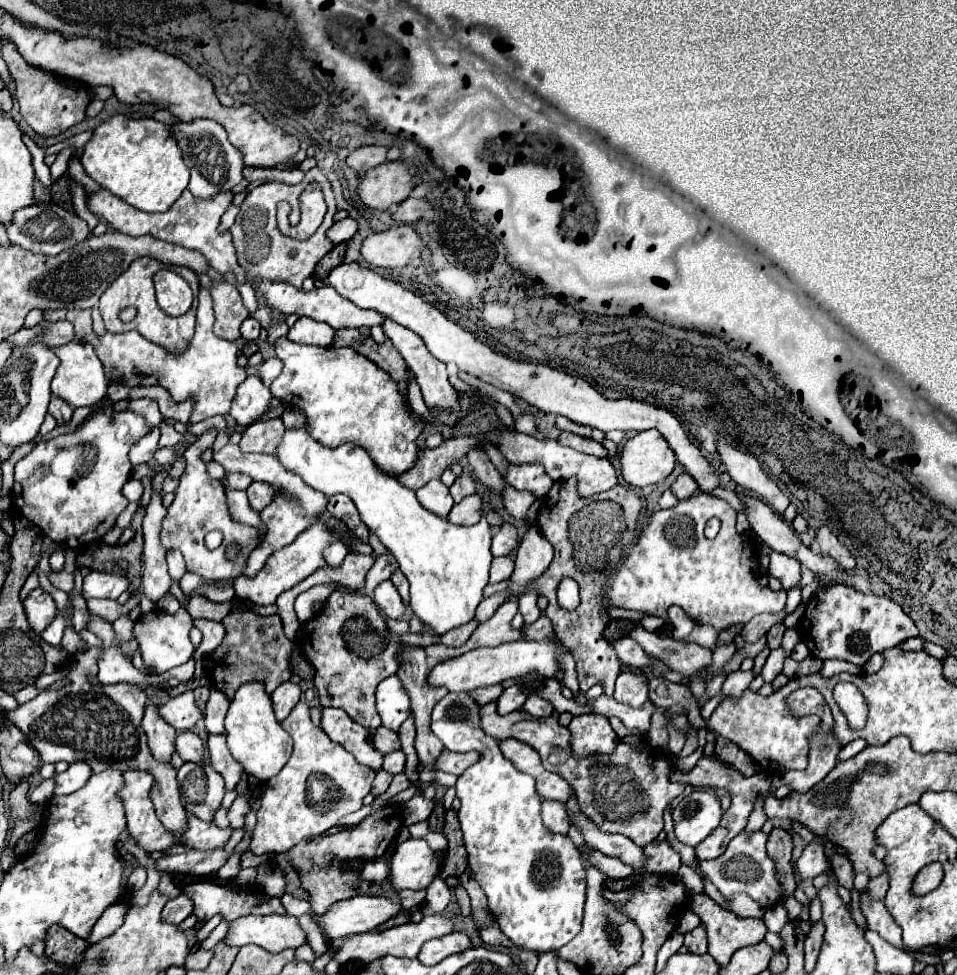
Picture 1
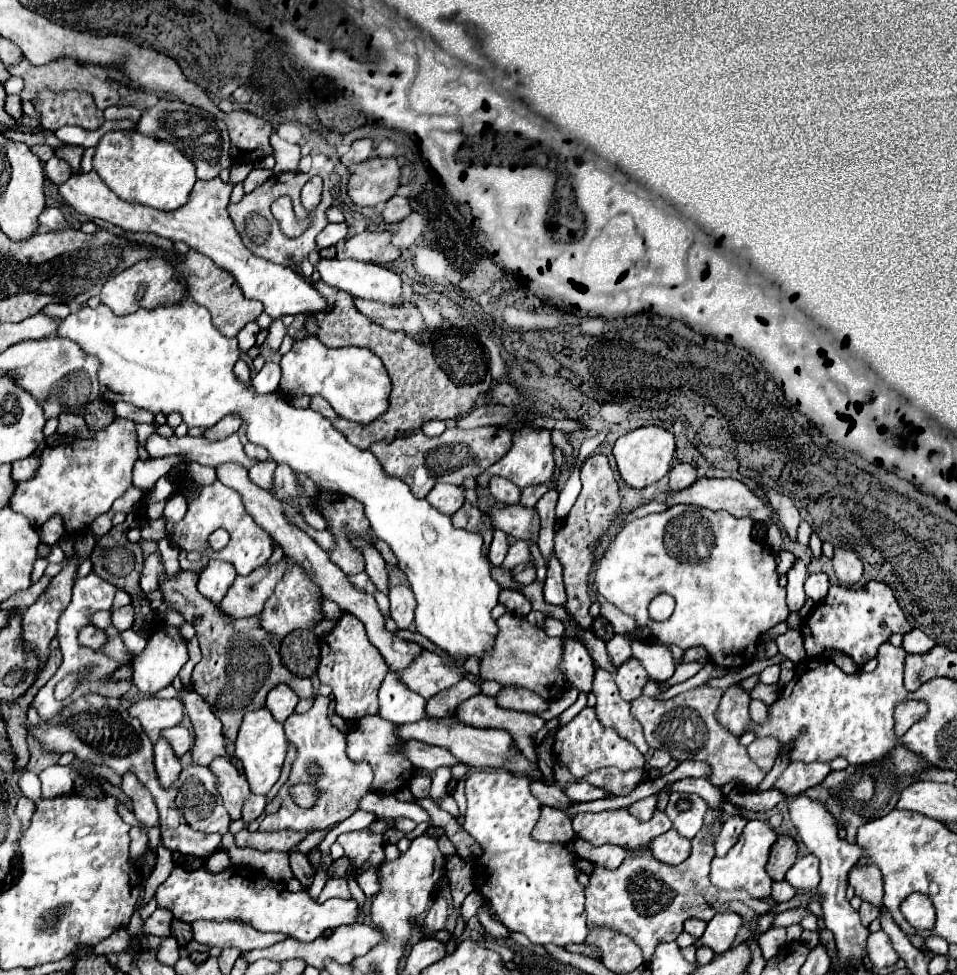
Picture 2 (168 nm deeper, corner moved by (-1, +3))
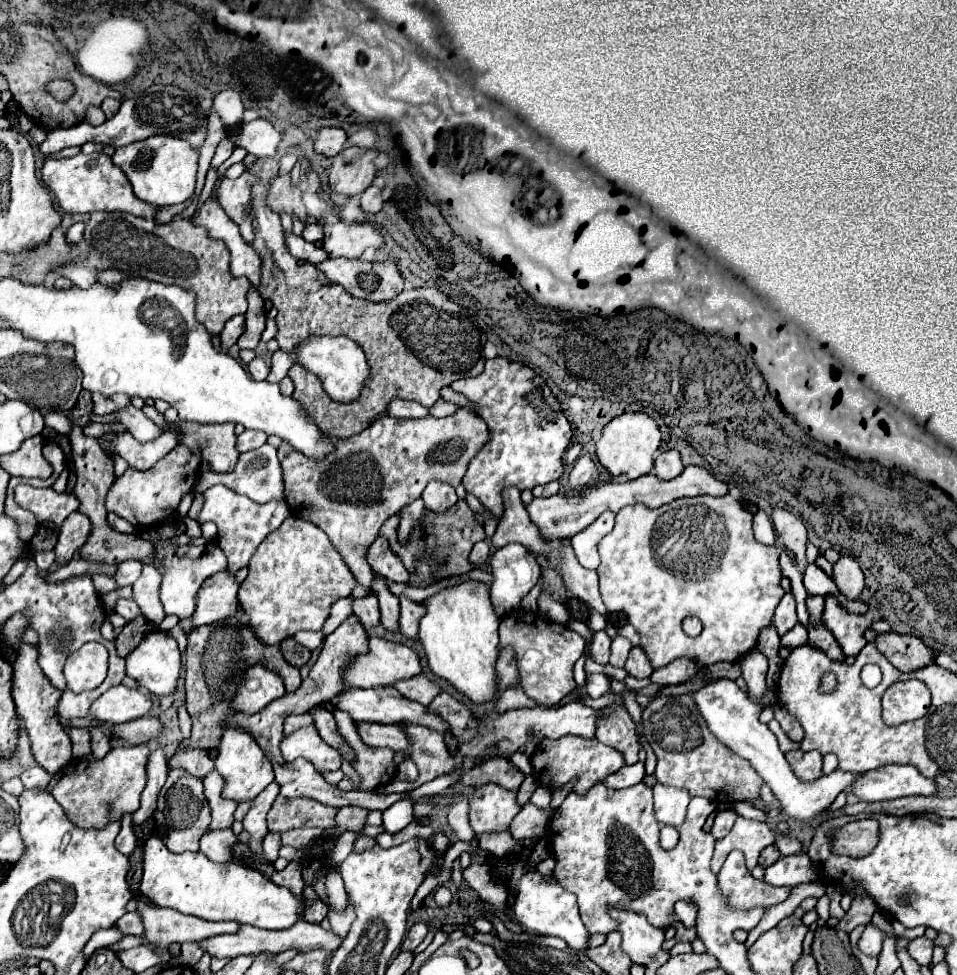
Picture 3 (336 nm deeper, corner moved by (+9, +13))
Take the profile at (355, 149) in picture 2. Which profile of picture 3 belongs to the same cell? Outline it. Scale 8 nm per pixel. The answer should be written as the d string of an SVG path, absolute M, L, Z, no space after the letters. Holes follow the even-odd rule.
M336 127L320 129L314 149L316 149L316 153L320 153L324 157L336 157L336 153L340 153L344 149L346 139L348 139L348 135L344 129L336 129Z

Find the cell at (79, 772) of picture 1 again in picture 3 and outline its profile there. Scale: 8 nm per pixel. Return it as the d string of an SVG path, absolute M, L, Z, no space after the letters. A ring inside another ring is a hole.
M36 763L36 765L30 767L28 771L24 771L24 773L20 775L20 779L22 779L22 783L24 783L26 789L34 789L34 787L48 787L52 775L50 775L48 771L44 771L44 769Z

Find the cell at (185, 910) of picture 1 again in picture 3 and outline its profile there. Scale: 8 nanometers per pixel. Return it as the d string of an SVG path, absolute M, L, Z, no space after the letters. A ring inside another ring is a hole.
M132 911L132 913L122 915L122 917L116 921L116 927L118 927L124 935L142 935L142 933L144 933L144 925L140 923L140 913L138 913L138 911Z

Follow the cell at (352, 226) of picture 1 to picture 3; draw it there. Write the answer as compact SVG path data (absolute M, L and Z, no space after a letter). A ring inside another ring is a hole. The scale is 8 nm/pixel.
M312 223L312 225L304 227L302 237L304 237L306 241L310 241L310 243L316 243L316 241L320 241L320 239L324 237L324 229L322 229L320 223Z

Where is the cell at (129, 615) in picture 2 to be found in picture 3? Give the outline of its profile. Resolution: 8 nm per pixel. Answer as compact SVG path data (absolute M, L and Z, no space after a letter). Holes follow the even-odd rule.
M118 599L114 611L116 611L118 615L122 615L126 621L132 621L134 617L140 615L140 607L138 607L134 601L130 601L130 599Z

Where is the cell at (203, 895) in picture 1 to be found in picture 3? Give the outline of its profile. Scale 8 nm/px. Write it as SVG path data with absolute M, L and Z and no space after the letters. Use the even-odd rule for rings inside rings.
M150 837L146 841L142 869L144 869L144 875L142 875L140 891L148 899L152 899L158 907L170 907L170 909L176 909L184 915L196 915L196 917L206 919L206 921L237 921L242 925L248 923L248 925L262 927L262 929L288 929L290 925L294 925L296 921L300 921L304 917L306 899L294 895L286 887L272 883L260 871L256 871L252 867L244 867L236 861L214 863L202 851L198 851L198 853L178 853L176 855L176 853L168 851L168 847L164 845L164 841L160 837Z

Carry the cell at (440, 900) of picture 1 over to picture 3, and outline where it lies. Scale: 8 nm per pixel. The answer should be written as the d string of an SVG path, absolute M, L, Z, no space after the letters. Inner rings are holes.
M424 921L414 923L414 925L412 925L412 929L408 931L408 935L406 935L406 939L404 939L404 943L402 943L402 949L414 951L414 949L422 943L422 939L426 937L426 933L428 933L428 925L426 925Z

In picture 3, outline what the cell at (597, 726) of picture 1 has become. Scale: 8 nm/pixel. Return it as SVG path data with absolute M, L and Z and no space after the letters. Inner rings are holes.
M560 737L560 739L546 739L540 741L534 757L532 757L532 767L534 767L534 777L540 781L540 785L548 789L556 789L564 783L568 783L572 777L578 777L578 783L574 785L576 793L586 793L592 785L596 785L600 779L604 779L610 773L616 773L624 765L620 753L608 745L602 745L596 741L596 737L586 739L586 737Z

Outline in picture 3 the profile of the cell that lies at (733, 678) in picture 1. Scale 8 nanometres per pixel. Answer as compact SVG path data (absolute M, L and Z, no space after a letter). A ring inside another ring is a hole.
M732 679L712 681L712 683L708 683L706 687L702 687L700 691L696 691L692 695L694 695L694 701L696 701L702 717L706 719L710 731L724 745L728 745L734 753L740 753L740 757L744 757L752 763L756 773L770 785L774 797L780 803L782 813L792 817L794 821L798 821L802 827L816 827L822 813L832 805L832 801L838 797L838 793L842 793L846 787L852 785L852 781L856 781L856 777L862 775L862 773L836 769L830 775L820 777L816 781L800 781L792 773L784 753L780 751L774 733L764 723L758 721L760 707L754 705L750 701L750 697Z

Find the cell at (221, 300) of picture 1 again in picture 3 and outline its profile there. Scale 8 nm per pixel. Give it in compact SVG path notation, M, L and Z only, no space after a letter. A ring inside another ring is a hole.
M100 211L100 213L90 215L90 219L86 223L84 239L90 245L88 263L96 269L122 269L136 277L144 277L144 279L166 283L166 285L178 285L188 291L194 291L196 293L196 319L214 335L218 335L224 329L224 323L230 317L234 317L238 313L246 313L246 295L250 291L248 279L246 277L234 279L228 271L230 255L228 255L226 245L210 239L204 229L200 229L198 225L194 225L188 219L172 219L166 225L158 225L156 221L146 221L140 217L128 215L128 213Z

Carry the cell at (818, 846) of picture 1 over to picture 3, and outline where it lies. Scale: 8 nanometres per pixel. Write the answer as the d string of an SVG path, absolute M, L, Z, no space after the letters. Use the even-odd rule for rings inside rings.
M796 853L796 855L786 855L780 857L774 865L766 869L764 881L770 885L786 885L794 887L800 883L810 883L818 879L816 865L806 853Z

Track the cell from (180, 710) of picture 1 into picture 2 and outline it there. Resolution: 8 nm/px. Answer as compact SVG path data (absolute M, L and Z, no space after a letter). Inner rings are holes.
M142 697L128 707L130 717L138 719L144 731L162 731L174 727L184 717L184 707L180 699L156 699Z

